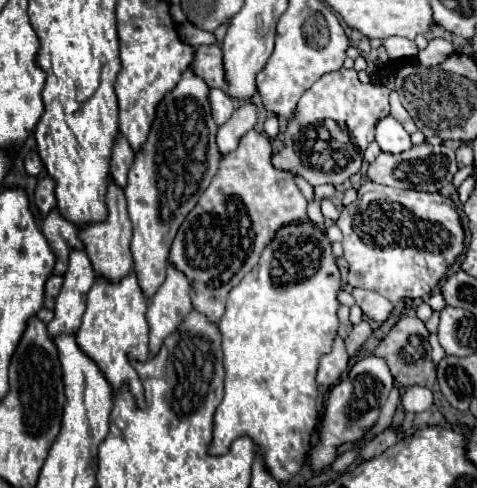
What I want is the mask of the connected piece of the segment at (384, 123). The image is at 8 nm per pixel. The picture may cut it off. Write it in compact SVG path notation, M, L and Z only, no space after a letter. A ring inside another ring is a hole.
M386 116L376 126L376 142L382 152L388 154L400 154L412 148L410 134L402 128L400 122L396 122L392 116Z

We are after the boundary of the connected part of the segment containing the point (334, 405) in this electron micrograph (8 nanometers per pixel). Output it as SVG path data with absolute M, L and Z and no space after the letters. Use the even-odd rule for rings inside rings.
M366 356L358 360L348 372L348 376L330 390L322 428L320 428L320 440L310 452L310 468L314 472L322 472L324 468L328 468L340 456L338 454L340 446L356 444L358 440L364 438L364 432L368 432L368 428L376 424L380 416L380 408L384 406L392 386L394 386L394 378L386 362L376 356Z

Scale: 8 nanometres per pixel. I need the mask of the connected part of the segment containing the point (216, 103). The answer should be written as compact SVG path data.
M212 88L208 94L210 100L210 108L212 108L212 118L216 120L218 126L222 126L234 112L234 102L230 100L230 96L224 90Z

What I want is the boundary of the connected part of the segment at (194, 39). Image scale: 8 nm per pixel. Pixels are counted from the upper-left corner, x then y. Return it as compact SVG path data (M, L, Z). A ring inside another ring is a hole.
M186 22L186 24L180 24L180 26L178 26L178 32L180 32L180 38L182 38L186 44L190 44L190 46L212 44L212 42L216 40L216 38L214 38L214 34L210 34L210 32L204 32L204 30L200 30L200 28L192 26L190 22Z

